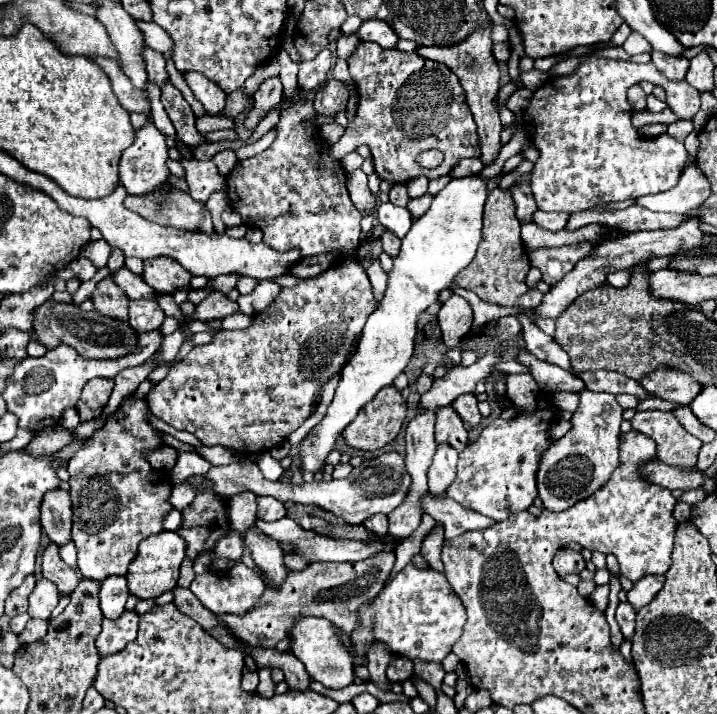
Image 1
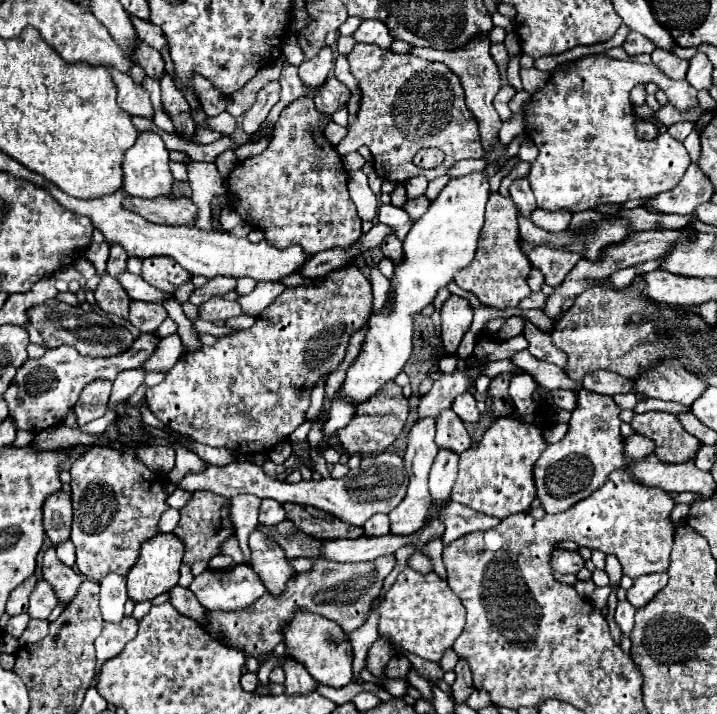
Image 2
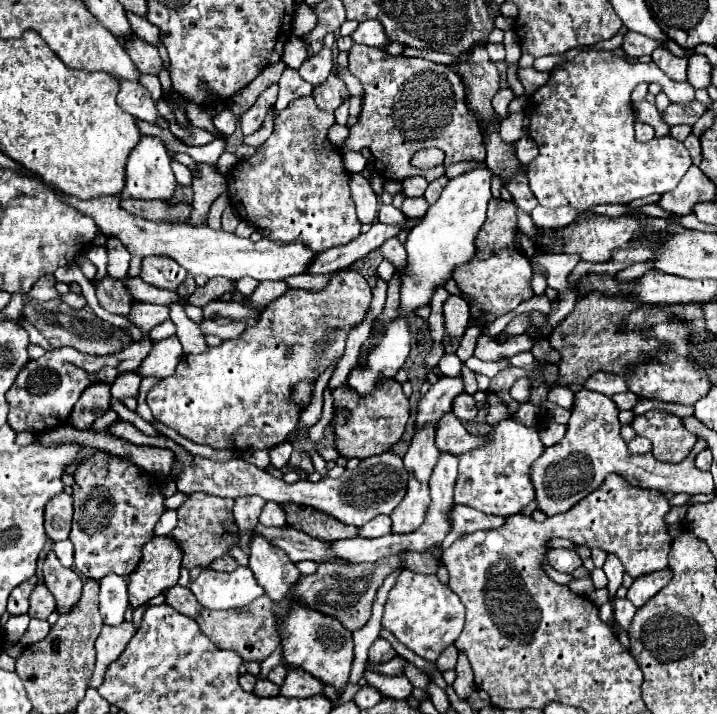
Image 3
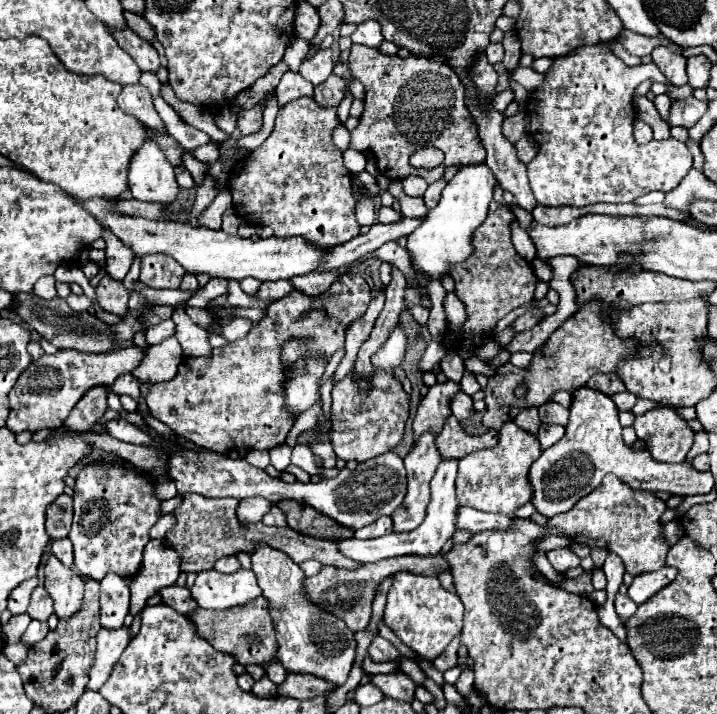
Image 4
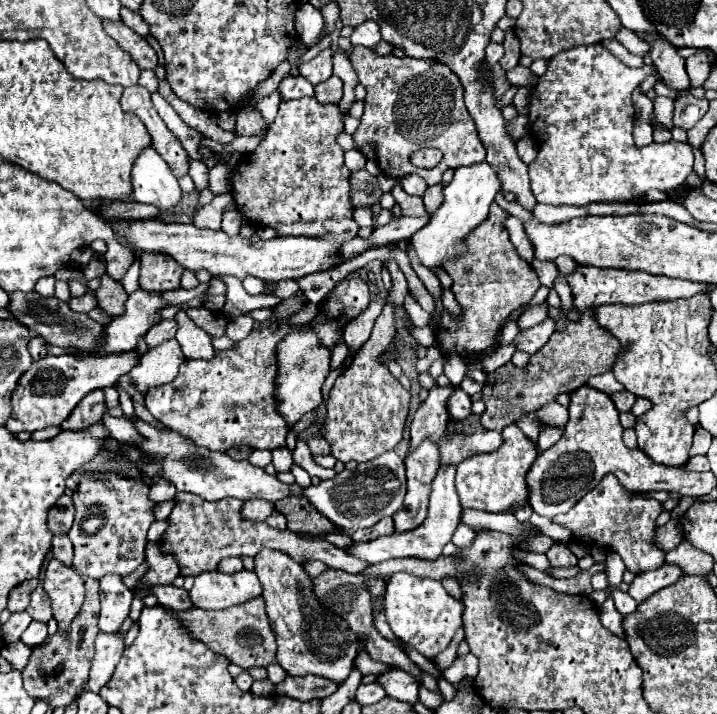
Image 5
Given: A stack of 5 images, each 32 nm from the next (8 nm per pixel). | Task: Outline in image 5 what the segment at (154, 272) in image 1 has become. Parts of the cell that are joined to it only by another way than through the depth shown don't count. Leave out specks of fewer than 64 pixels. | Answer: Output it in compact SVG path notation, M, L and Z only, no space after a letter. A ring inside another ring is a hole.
M140 252L140 288L152 292L174 290L180 286L184 268L162 252Z

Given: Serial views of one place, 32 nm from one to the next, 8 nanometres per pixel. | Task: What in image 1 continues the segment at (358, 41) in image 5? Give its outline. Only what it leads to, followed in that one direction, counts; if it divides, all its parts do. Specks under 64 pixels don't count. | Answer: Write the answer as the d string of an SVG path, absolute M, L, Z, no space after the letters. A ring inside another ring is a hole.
M366 20L356 32L360 42L376 42L382 48L394 48L398 42L398 36L394 34L392 28L384 20Z

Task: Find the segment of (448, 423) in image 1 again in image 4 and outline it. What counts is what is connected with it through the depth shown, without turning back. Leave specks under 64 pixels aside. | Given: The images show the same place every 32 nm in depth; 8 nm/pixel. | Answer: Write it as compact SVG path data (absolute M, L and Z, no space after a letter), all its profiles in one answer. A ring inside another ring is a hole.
M450 416L444 424L444 430L436 438L436 446L438 446L442 458L450 456L448 460L460 460L460 458L464 458L476 450L496 446L496 430L488 430L482 436L472 438L470 434L466 434L462 430L460 422L454 416Z

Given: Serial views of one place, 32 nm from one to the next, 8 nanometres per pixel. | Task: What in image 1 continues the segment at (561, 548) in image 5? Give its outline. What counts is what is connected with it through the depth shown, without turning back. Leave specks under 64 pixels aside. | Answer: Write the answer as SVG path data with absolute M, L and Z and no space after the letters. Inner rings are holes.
M562 548L560 552L556 552L556 556L552 560L552 566L560 576L580 574L586 568L582 554L574 552L574 550L568 550L568 548Z

